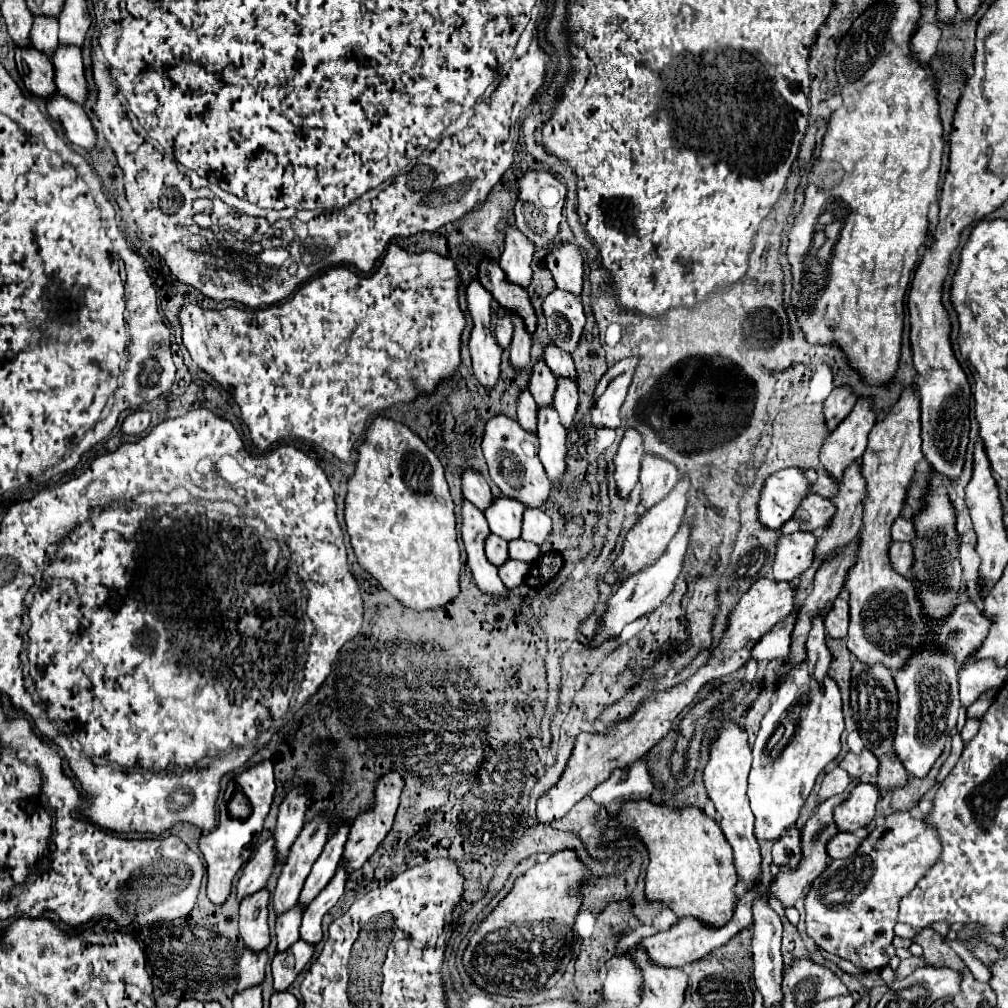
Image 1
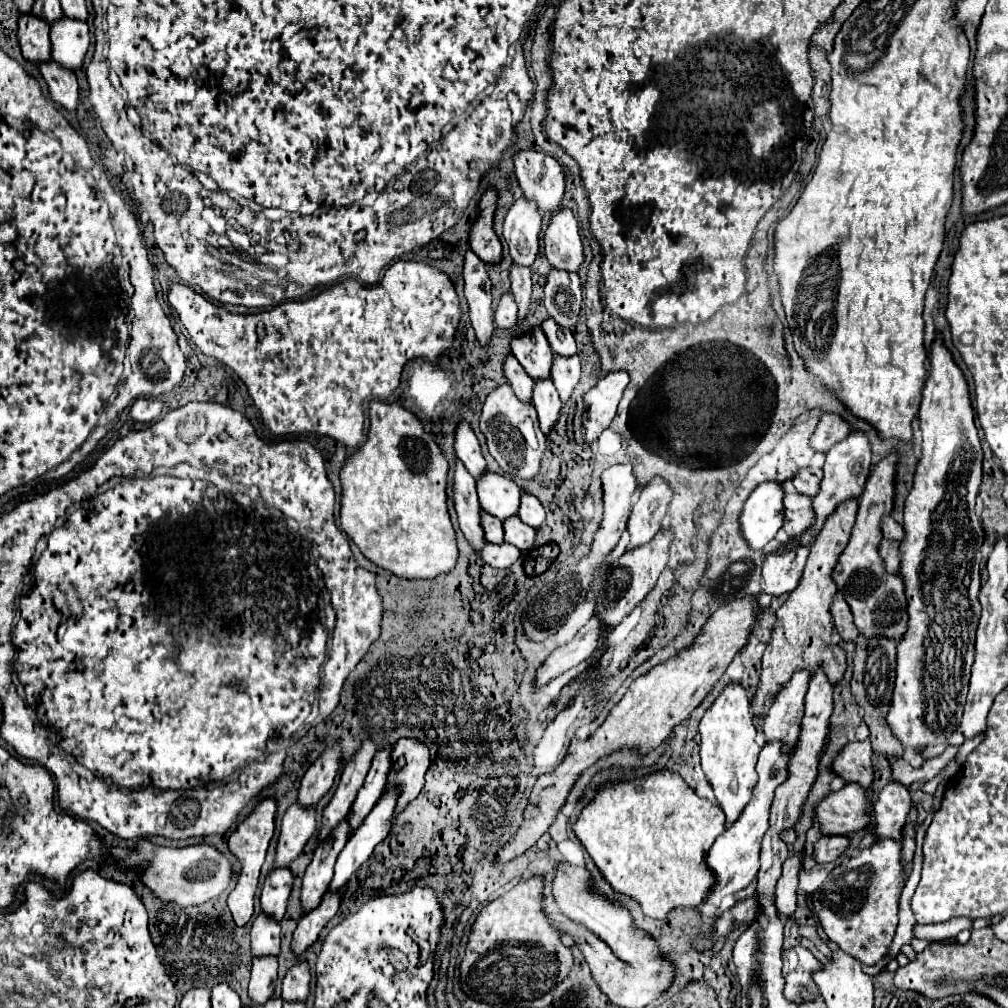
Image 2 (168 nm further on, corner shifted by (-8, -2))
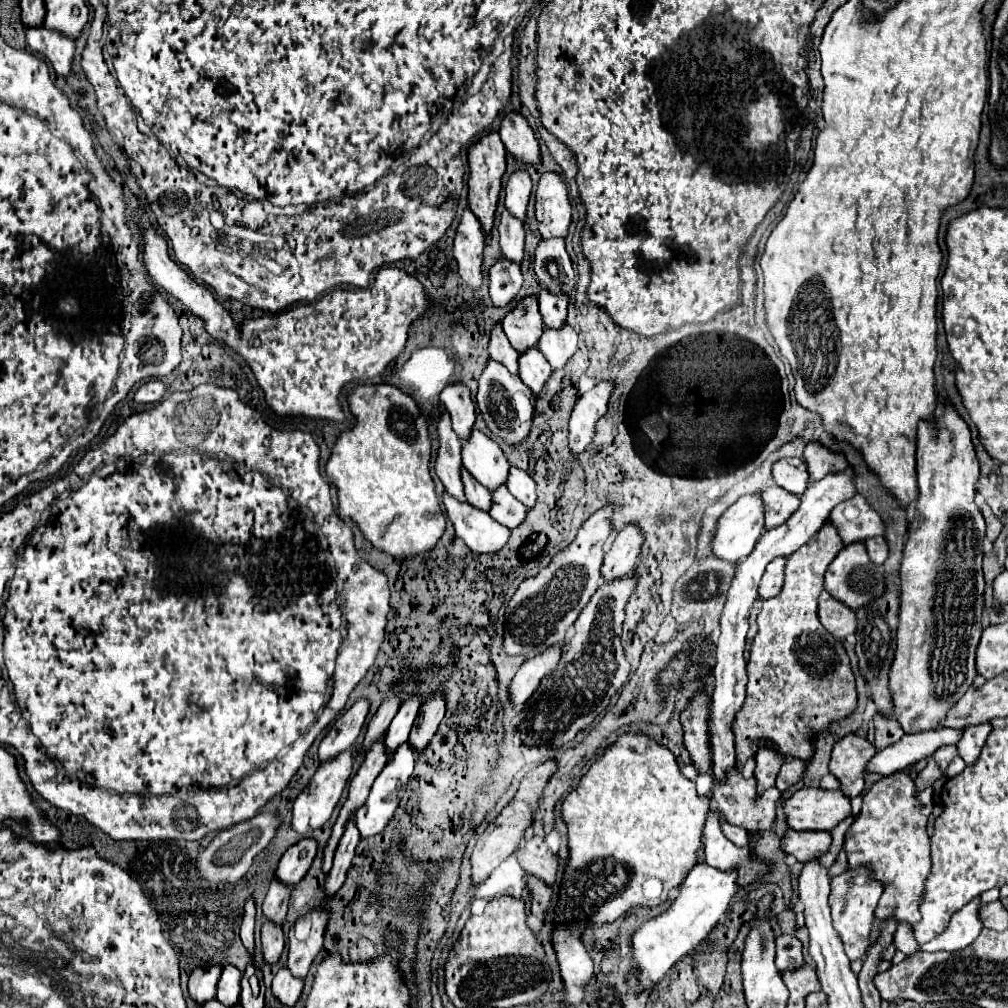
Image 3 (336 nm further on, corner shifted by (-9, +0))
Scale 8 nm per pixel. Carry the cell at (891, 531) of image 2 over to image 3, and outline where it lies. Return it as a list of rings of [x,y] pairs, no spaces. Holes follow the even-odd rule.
[[[860,494],[834,506],[834,510],[830,512],[830,520],[844,544],[854,544],[862,542],[864,538],[884,534],[884,524],[878,512],[874,512]]]

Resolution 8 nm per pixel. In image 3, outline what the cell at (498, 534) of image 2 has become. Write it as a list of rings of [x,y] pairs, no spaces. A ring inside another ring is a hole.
[[[464,466],[460,468],[460,476],[462,476],[466,500],[472,502],[472,506],[480,506],[480,510],[488,510],[488,506],[492,502],[490,490],[486,486],[482,486],[480,482],[476,482],[476,478],[472,478],[472,474]]]

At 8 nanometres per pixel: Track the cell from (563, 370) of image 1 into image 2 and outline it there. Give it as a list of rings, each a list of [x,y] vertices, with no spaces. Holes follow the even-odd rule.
[[[547,318],[541,324],[541,328],[543,328],[555,356],[575,356],[577,354],[577,346],[575,346],[575,338],[573,338],[571,330],[559,328],[551,318]]]

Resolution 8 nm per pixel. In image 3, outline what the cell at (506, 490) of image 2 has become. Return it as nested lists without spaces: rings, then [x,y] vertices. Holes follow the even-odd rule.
[[[476,426],[468,440],[462,440],[462,462],[478,482],[488,486],[488,490],[494,490],[504,482],[510,466],[502,448]]]

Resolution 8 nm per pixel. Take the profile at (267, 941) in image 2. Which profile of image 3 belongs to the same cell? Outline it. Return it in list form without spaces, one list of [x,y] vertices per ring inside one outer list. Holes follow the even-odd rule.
[[[274,878],[270,888],[268,888],[268,894],[266,894],[266,900],[264,900],[264,918],[272,918],[274,922],[284,922],[286,918],[286,910],[288,910],[288,900],[290,900],[290,892],[292,892],[292,886],[284,884],[282,880]]]

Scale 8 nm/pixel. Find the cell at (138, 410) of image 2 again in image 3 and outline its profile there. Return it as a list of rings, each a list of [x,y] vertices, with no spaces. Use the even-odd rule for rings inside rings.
[[[150,380],[146,384],[142,384],[136,394],[134,394],[134,400],[140,402],[140,404],[154,404],[158,400],[162,400],[166,392],[166,386],[160,382],[160,380]]]

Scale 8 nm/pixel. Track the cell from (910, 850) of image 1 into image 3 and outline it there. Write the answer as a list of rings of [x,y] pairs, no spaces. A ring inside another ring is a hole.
[[[846,870],[844,874],[832,878],[830,886],[832,886],[830,892],[832,924],[844,944],[844,952],[848,954],[850,960],[864,958],[866,950],[870,948],[870,928],[874,922],[874,910],[878,906],[878,898],[884,888],[880,888],[880,882],[876,882],[872,874],[868,874],[868,870]]]

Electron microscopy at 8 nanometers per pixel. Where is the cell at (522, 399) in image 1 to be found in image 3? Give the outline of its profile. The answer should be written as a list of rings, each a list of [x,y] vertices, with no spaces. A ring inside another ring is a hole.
[[[496,322],[492,326],[492,332],[490,332],[490,344],[488,344],[488,352],[492,358],[496,358],[498,362],[502,362],[508,370],[512,370],[512,374],[516,374],[516,350],[512,350],[504,330],[502,330],[502,324]]]

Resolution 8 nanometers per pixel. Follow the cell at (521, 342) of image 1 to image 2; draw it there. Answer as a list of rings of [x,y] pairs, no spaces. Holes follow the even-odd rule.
[[[511,268],[511,294],[517,302],[519,308],[519,322],[523,322],[529,314],[529,306],[531,306],[531,272],[529,268]]]

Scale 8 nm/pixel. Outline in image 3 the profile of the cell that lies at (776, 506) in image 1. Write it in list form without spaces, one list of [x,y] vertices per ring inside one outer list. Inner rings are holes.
[[[758,494],[742,496],[718,518],[710,542],[712,554],[724,562],[742,562],[752,552],[752,546],[756,544],[756,538],[760,538],[760,534],[764,534],[764,504],[760,502]]]

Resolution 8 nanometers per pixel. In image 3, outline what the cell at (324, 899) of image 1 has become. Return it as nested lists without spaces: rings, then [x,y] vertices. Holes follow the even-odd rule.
[[[404,742],[396,748],[396,752],[392,754],[392,758],[386,762],[386,766],[382,768],[382,772],[378,774],[378,778],[374,780],[374,786],[370,790],[370,796],[368,800],[358,808],[356,812],[356,824],[358,824],[358,830],[362,834],[362,838],[368,838],[368,836],[374,836],[378,834],[386,824],[388,820],[392,818],[404,790],[406,790],[406,784],[408,784],[408,778],[412,776],[412,770],[414,770],[414,760],[416,760],[416,754],[414,754],[414,748],[410,742]]]

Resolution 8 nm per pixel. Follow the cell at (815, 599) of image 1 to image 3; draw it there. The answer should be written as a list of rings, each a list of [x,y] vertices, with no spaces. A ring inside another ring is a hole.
[[[760,750],[760,754],[756,756],[756,770],[754,770],[754,778],[758,784],[756,786],[758,796],[764,790],[774,786],[782,762],[784,762],[784,758],[780,758],[780,754],[776,754],[774,750]]]

